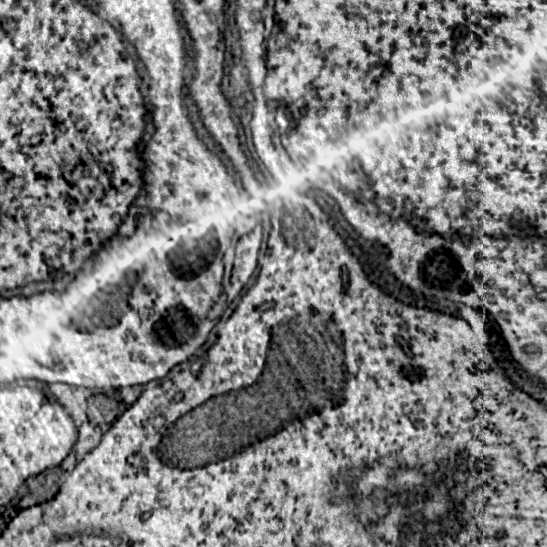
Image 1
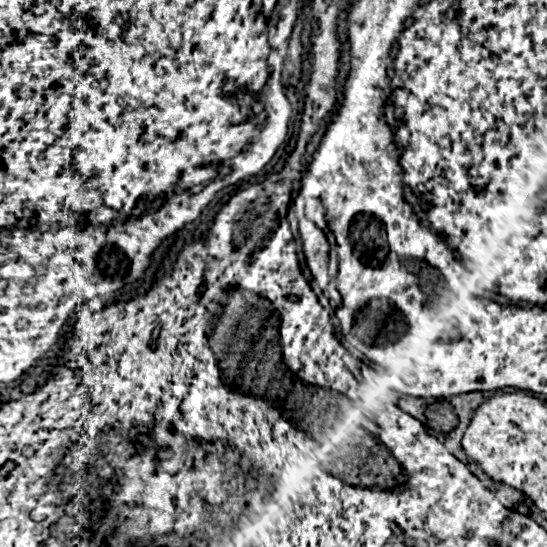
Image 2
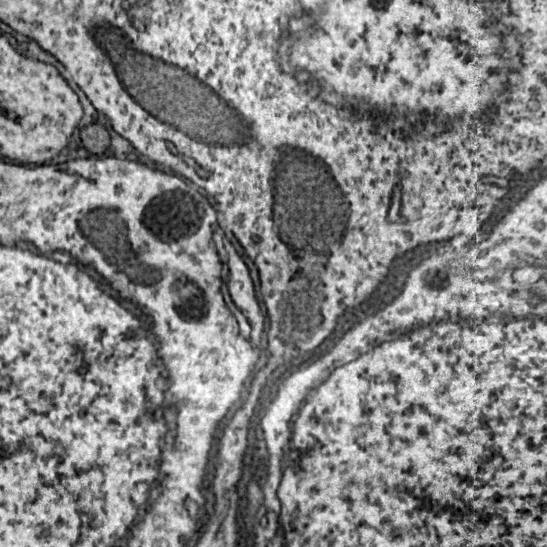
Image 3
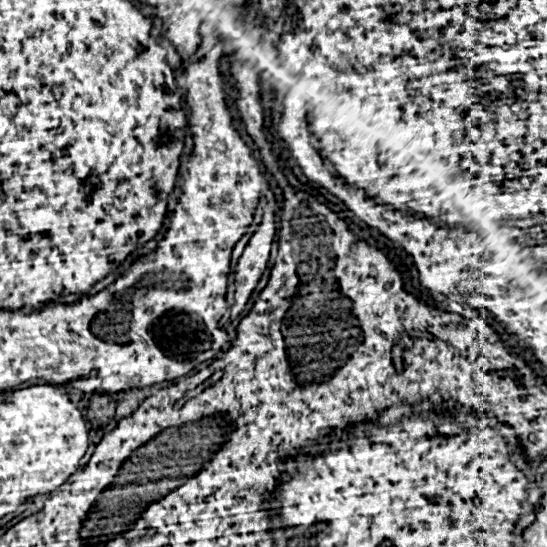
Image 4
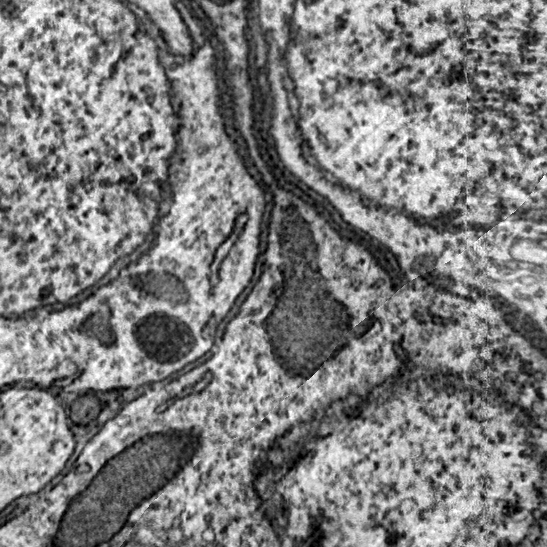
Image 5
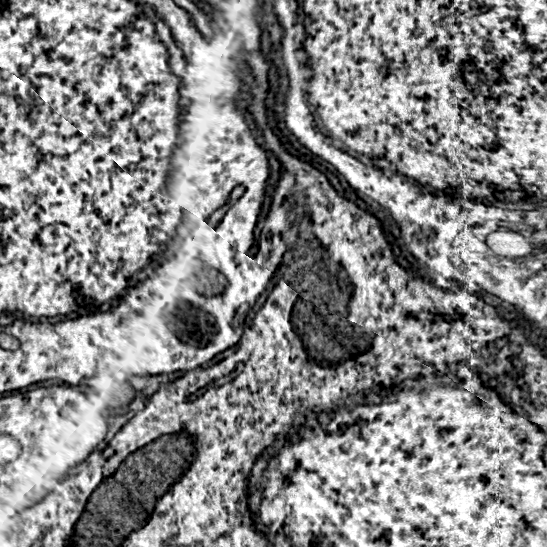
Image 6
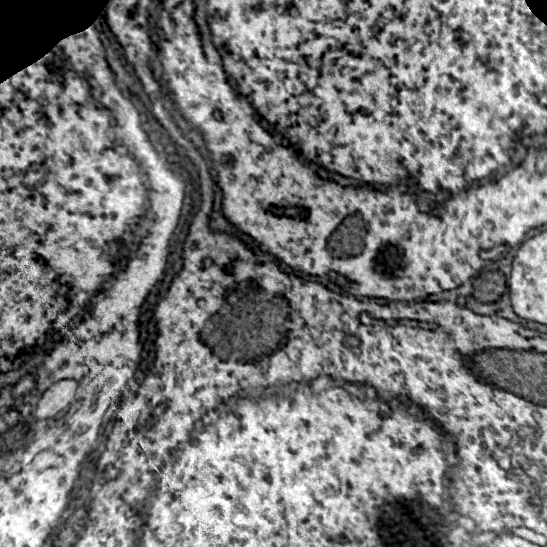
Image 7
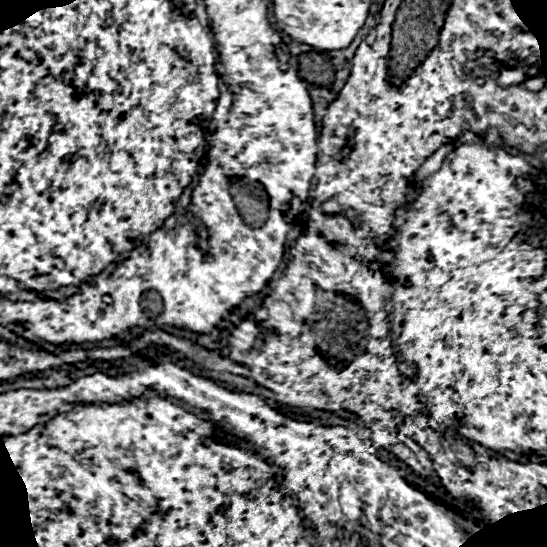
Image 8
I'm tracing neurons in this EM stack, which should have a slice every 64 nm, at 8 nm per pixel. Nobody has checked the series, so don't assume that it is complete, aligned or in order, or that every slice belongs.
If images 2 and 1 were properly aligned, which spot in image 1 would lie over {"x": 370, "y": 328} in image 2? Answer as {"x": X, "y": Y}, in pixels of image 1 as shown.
{"x": 184, "y": 333}

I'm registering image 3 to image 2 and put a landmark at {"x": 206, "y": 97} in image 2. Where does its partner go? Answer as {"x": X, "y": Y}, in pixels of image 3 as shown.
{"x": 338, "y": 448}

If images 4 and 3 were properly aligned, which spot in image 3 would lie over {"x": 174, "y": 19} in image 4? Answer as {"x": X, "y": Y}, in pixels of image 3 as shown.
{"x": 163, "y": 532}

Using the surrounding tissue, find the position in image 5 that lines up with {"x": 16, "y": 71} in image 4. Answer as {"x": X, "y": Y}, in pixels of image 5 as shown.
{"x": 0, "y": 74}

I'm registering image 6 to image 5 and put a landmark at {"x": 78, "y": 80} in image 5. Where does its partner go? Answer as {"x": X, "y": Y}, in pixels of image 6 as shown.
{"x": 70, "y": 73}

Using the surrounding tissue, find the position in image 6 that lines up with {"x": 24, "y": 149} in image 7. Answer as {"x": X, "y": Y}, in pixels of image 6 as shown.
{"x": 386, "y": 25}

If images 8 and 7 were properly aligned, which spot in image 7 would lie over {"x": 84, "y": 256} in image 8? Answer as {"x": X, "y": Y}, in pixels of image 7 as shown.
{"x": 251, "y": 84}

